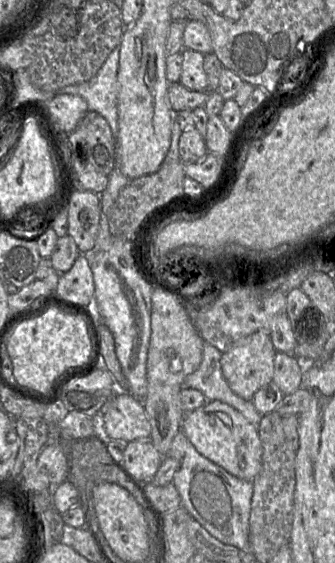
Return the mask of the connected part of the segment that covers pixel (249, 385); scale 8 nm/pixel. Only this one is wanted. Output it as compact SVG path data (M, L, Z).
M257 331L236 342L222 353L220 359L221 370L230 389L244 400L252 401L254 394L272 381L275 355L268 331Z

